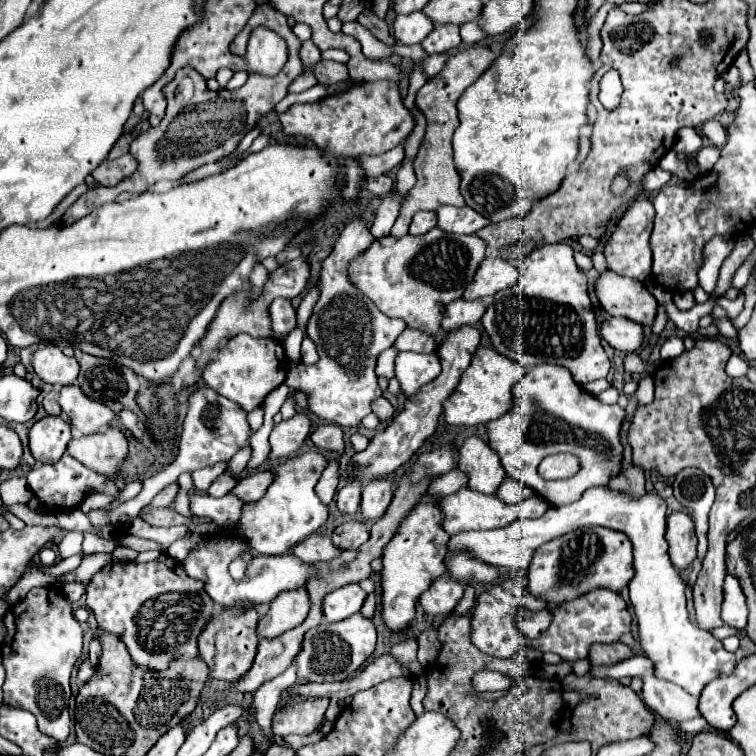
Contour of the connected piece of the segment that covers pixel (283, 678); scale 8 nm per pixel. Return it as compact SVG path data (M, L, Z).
M296 660L292 662L292 666L280 674L276 680L270 680L266 682L264 686L260 686L256 692L254 692L254 702L252 706L256 708L256 720L258 720L258 726L260 726L260 732L262 736L268 738L268 734L272 732L270 730L270 722L272 722L272 716L278 708L278 700L282 696L282 692L296 684L298 678L296 678Z

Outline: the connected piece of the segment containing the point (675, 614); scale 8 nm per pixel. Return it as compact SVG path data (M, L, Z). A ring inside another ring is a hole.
M594 486L582 494L578 502L566 506L552 506L544 516L536 520L516 520L504 528L484 530L484 532L460 532L448 542L450 552L466 552L478 562L504 566L510 570L528 572L532 554L544 542L562 536L580 526L606 526L624 532L634 544L634 578L630 580L630 602L638 618L638 640L644 654L654 664L654 674L662 680L674 682L688 690L692 696L700 696L702 688L714 680L718 674L728 674L736 658L728 652L720 640L710 632L700 630L688 620L686 610L686 582L682 580L676 566L668 556L668 544L664 540L666 532L666 502L652 490L640 498L628 492L612 490L608 486Z

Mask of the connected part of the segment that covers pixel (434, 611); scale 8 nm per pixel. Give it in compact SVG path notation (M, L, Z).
M440 576L420 596L420 604L432 616L438 616L438 614L448 616L454 612L454 606L462 598L462 594L464 594L464 584L460 586L458 580L450 576Z

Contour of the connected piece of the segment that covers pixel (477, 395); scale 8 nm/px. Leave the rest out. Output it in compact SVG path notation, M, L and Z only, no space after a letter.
M480 346L472 356L470 366L462 374L456 390L442 402L446 422L452 426L476 426L476 424L486 424L490 420L500 418L512 408L512 388L526 372L518 362L504 358L494 348Z

